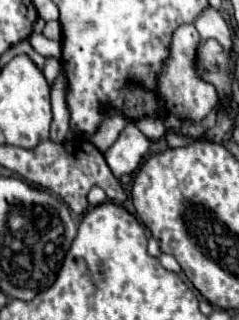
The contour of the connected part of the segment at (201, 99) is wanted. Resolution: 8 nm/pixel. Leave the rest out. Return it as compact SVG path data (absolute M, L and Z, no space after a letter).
M194 23L180 25L172 35L170 55L168 55L168 59L166 59L166 63L164 63L163 69L157 78L157 91L166 101L166 109L170 113L178 115L180 119L190 119L190 121L204 119L212 109L216 109L216 103L218 103L214 87L210 83L204 83L204 81L196 79L194 57L196 57L198 43L200 43L200 35L198 35Z

